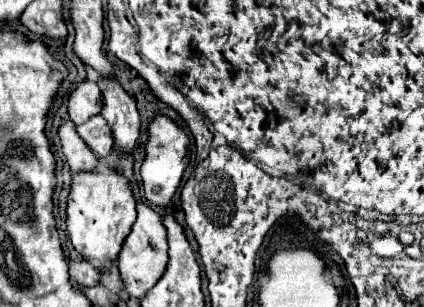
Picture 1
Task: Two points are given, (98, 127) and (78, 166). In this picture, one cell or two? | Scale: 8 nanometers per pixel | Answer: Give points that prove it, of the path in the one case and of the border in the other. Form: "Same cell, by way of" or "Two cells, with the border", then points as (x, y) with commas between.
Two cells, with the border (76, 125), (79, 136), (81, 136), (85, 144), (98, 158)

